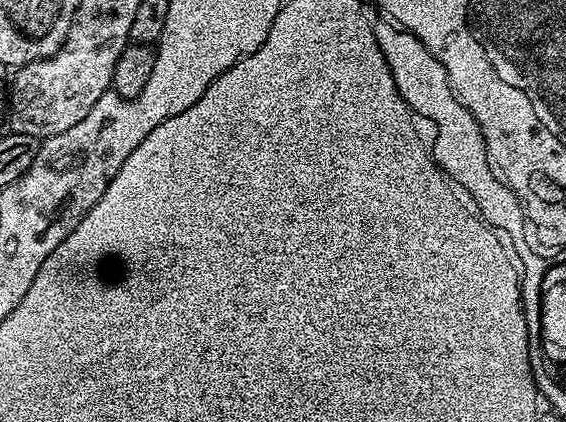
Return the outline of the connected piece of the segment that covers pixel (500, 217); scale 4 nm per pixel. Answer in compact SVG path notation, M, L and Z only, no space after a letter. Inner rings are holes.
M380 20L374 22L376 44L380 44L380 52L384 52L384 60L388 60L388 68L392 72L392 80L400 96L407 106L417 113L419 110L420 113L427 114L438 125L434 130L434 146L432 142L432 157L435 164L469 199L478 217L487 226L508 233L513 240L516 240L516 248L520 248L521 258L525 259L526 265L526 277L520 282L520 301L526 312L528 339L532 339L537 334L538 328L537 287L534 284L534 275L536 261L540 255L526 243L528 223L525 214L522 213L522 203L519 202L516 192L512 192L512 188L508 188L498 177L498 173L490 167L480 124L476 124L472 112L468 112L468 108L464 108L464 104L460 104L460 100L452 92L446 70L440 64L440 60L436 60L436 56L432 56L432 52L428 52L428 48L424 48L422 41L412 32L403 30L393 21L382 21L386 22Z

